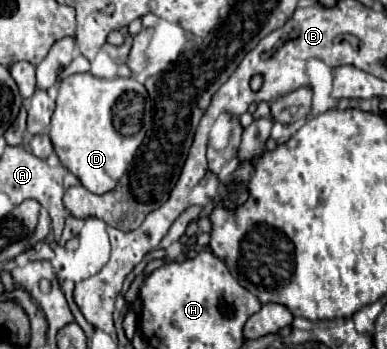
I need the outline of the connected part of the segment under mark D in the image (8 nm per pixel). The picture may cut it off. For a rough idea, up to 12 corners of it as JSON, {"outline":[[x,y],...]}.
{"outline":[[133,77],[59,83],[49,137],[91,193],[109,193],[149,127]]}

